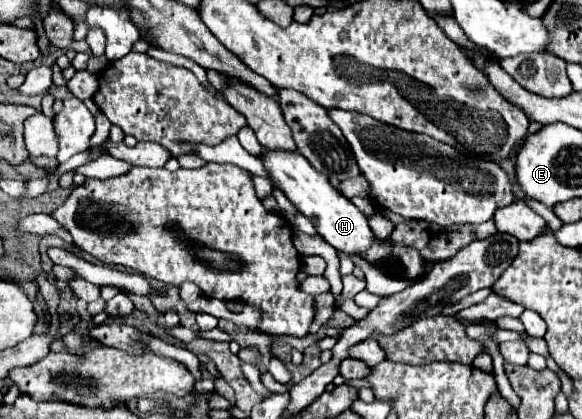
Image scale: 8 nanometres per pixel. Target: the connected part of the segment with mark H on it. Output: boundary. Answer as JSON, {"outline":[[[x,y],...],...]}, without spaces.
{"outline":[[[263,147],[261,151],[261,163],[267,171],[267,179],[271,181],[273,189],[283,191],[283,195],[295,205],[295,209],[299,213],[303,213],[305,217],[309,217],[315,225],[315,231],[329,243],[333,245],[337,251],[343,251],[347,255],[361,255],[371,263],[379,263],[383,259],[387,259],[389,255],[395,255],[401,263],[399,271],[403,271],[401,275],[407,279],[419,279],[425,271],[423,263],[419,263],[419,255],[415,255],[415,251],[407,251],[405,247],[399,247],[395,243],[391,243],[389,239],[385,241],[377,241],[373,237],[373,231],[367,225],[365,215],[347,199],[343,197],[331,183],[329,179],[315,171],[315,167],[311,167],[311,163],[299,155],[299,151],[285,151],[285,149],[267,149]]]}

